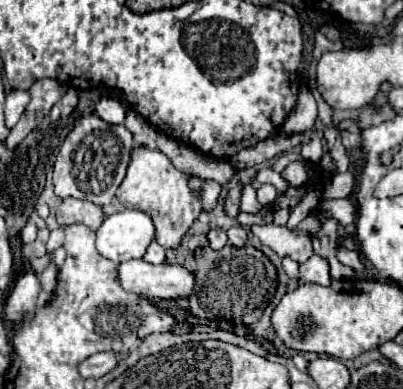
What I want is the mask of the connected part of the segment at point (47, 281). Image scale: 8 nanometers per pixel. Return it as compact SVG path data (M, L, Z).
M51 264L45 272L41 273L41 285L43 290L49 295L53 296L57 284L57 275L58 272L55 270L55 266Z

